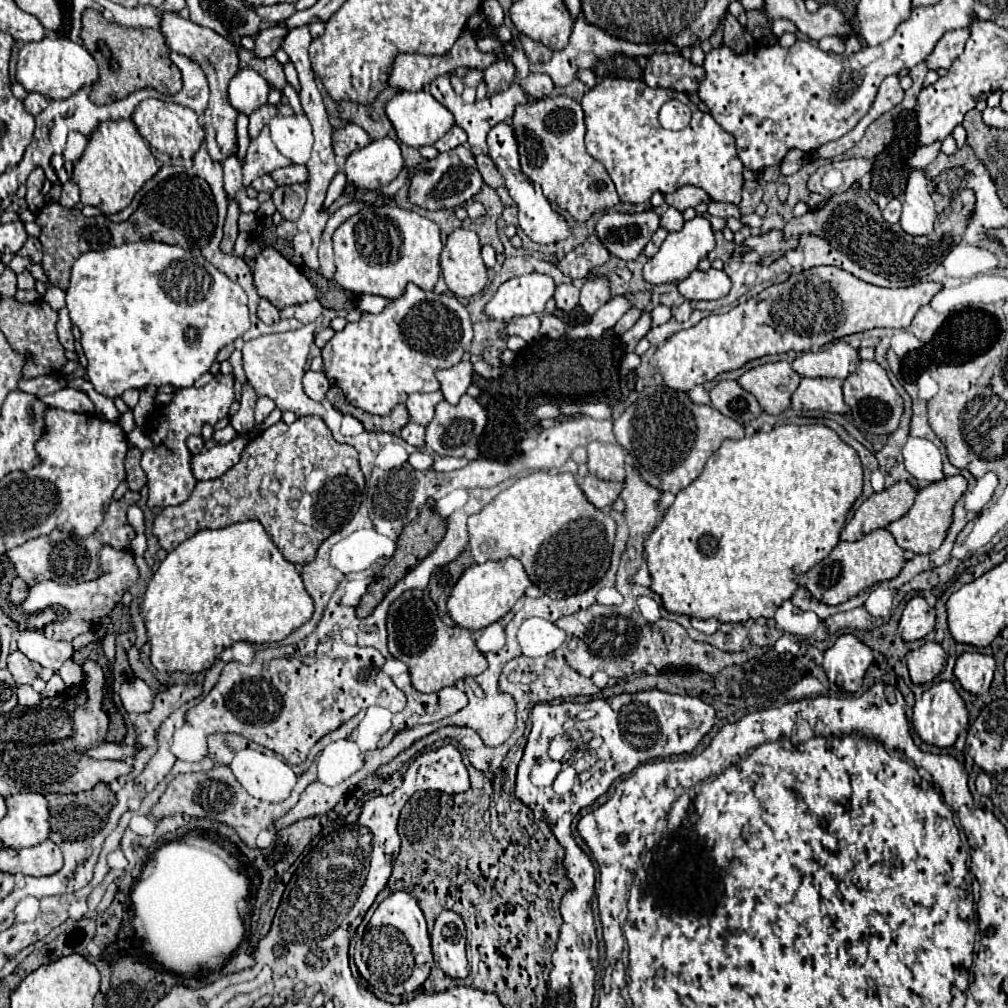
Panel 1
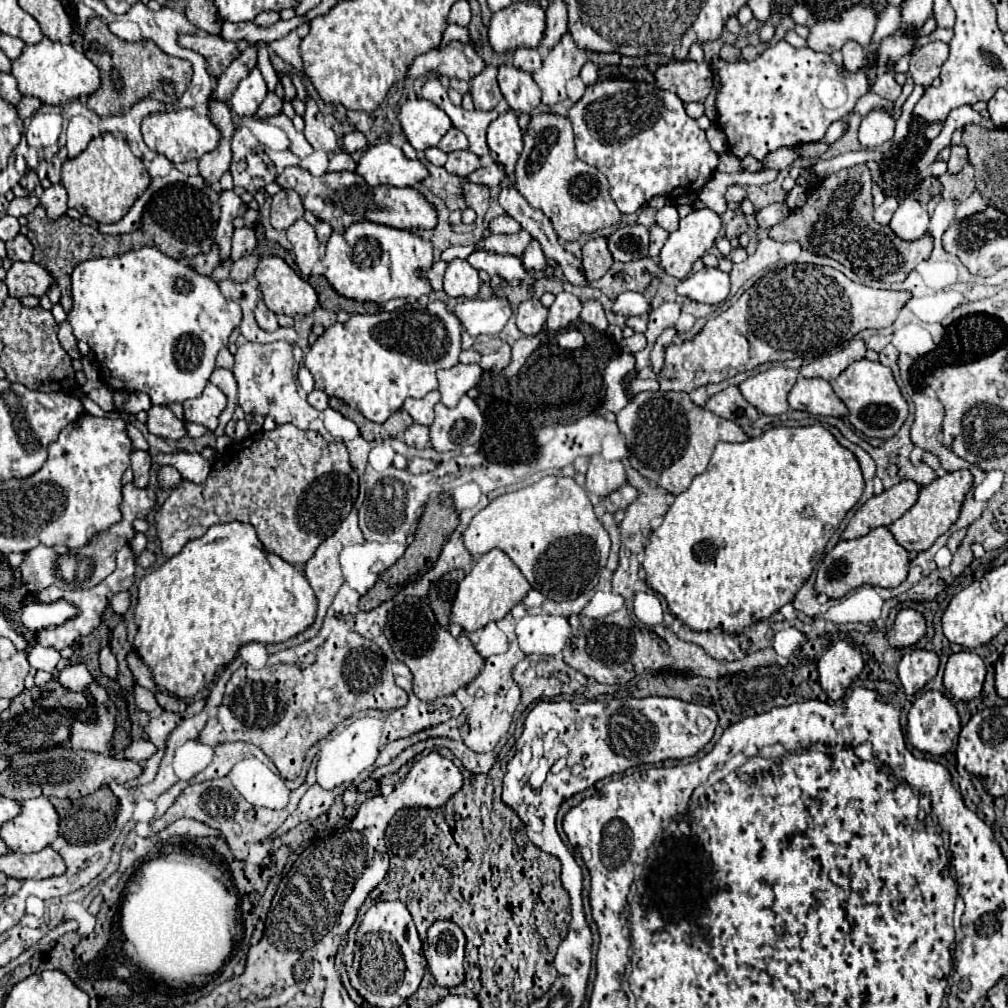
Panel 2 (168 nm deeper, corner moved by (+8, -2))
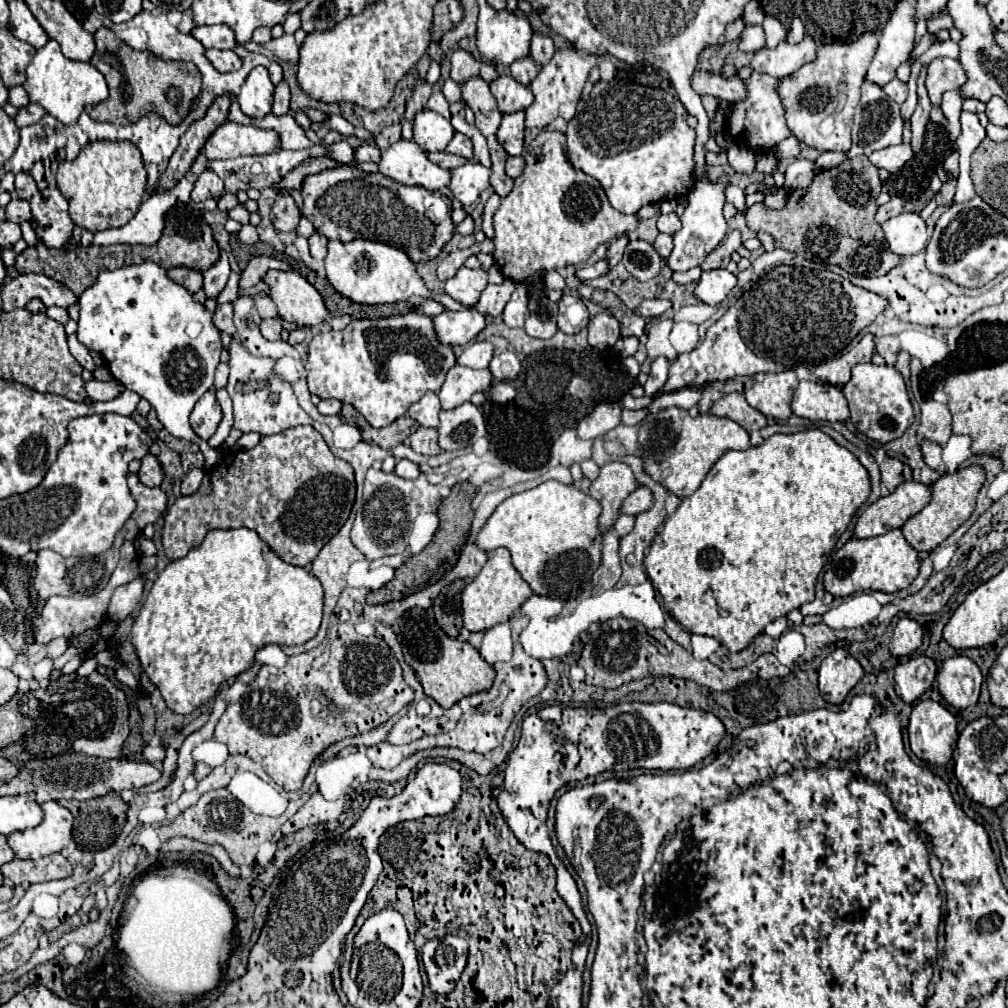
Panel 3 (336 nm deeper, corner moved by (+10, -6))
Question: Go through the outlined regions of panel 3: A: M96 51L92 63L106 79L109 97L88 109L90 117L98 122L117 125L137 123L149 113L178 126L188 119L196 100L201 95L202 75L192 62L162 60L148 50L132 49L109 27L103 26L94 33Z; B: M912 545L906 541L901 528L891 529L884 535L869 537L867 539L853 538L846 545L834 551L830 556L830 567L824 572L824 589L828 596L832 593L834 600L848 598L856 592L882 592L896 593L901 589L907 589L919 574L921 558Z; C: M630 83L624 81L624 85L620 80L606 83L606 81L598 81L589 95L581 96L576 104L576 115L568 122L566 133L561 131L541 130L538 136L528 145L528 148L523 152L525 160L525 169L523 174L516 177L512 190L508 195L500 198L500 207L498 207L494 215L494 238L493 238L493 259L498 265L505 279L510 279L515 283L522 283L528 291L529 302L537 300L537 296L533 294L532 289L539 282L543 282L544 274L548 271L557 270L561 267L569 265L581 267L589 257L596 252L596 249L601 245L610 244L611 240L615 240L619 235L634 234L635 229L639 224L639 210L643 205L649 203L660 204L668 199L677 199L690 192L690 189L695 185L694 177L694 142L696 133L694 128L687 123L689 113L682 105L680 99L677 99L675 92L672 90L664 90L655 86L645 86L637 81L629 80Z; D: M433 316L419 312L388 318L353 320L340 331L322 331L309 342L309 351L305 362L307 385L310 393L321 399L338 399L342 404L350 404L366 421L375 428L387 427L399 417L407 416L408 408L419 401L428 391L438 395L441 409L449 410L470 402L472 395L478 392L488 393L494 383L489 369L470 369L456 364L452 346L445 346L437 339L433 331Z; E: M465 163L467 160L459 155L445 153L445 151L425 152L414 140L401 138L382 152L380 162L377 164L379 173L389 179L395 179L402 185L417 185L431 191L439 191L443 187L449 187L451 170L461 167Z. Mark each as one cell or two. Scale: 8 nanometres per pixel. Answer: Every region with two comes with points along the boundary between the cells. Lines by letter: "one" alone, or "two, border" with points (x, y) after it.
A: one
B: one
C: two, border (565, 134), (569, 162), (593, 176), (615, 208), (626, 214), (636, 215)
D: two, border (455, 364), (445, 374), (438, 393)
E: two, border (427, 152), (426, 156), (430, 160), (450, 170)

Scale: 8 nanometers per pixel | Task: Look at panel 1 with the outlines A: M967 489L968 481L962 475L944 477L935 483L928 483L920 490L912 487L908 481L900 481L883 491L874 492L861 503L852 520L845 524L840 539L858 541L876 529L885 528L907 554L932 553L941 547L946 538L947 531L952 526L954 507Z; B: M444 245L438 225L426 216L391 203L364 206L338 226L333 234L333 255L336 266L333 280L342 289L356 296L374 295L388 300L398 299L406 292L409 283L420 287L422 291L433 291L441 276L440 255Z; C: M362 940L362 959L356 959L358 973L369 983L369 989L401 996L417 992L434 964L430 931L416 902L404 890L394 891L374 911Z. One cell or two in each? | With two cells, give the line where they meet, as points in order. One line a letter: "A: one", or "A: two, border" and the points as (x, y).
A: two, border (918, 490), (913, 503), (907, 511), (884, 527)
B: one
C: one

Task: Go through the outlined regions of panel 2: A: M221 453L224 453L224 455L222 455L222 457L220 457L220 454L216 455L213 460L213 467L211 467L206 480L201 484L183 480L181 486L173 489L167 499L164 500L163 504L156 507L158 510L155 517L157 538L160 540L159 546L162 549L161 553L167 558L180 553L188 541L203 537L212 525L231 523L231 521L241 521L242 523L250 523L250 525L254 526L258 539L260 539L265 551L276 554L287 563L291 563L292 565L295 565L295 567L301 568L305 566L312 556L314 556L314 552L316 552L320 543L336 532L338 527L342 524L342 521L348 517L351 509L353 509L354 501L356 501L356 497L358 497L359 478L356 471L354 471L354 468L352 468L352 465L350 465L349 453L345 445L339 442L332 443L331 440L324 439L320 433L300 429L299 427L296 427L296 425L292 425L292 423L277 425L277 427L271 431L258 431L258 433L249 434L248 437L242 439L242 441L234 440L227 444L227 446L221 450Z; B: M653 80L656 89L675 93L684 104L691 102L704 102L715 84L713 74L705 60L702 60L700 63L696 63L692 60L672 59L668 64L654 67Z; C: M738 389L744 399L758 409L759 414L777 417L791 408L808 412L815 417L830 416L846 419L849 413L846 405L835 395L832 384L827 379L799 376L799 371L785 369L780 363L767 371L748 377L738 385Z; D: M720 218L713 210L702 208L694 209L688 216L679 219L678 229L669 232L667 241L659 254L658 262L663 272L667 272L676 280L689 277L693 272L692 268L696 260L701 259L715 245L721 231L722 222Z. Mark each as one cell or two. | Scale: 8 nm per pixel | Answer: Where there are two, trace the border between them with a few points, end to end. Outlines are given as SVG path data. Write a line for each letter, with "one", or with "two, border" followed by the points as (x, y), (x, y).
A: one
B: one
C: two, border (799, 376), (787, 394), (786, 399), (789, 407)
D: one

